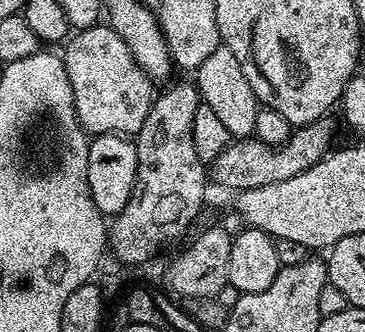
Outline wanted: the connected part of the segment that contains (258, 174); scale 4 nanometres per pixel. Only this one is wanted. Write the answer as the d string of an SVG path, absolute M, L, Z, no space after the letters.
M327 115L319 121L297 126L287 141L277 147L259 141L254 135L231 140L230 145L224 147L224 151L220 151L220 155L216 155L214 161L209 162L209 180L213 184L215 181L216 184L223 185L226 189L241 191L275 185L284 179L292 179L292 175L308 171L308 167L316 167L316 163L320 163L320 159L324 159L335 144L332 118L333 116Z

